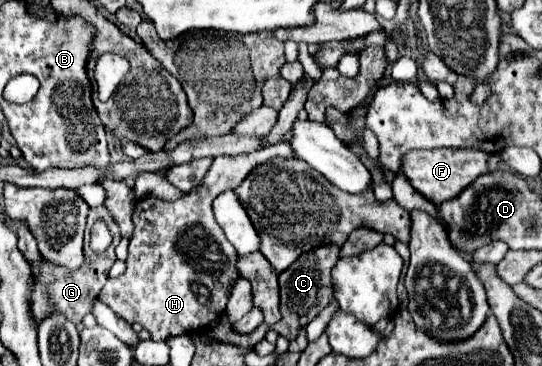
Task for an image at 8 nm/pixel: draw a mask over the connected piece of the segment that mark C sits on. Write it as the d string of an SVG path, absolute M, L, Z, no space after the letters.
M322 245L310 253L300 255L296 263L292 263L278 279L280 283L280 321L272 327L278 335L284 335L288 341L296 339L298 333L332 301L332 285L330 271L338 261L336 245Z

